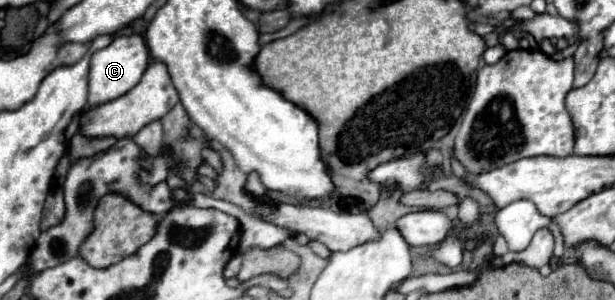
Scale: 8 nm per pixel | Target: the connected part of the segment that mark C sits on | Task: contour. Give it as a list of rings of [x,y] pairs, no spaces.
[[[138,33],[128,35],[128,37],[116,37],[108,47],[104,47],[104,49],[100,49],[100,51],[96,51],[92,55],[92,61],[90,61],[90,95],[88,95],[88,103],[86,103],[86,107],[78,115],[74,116],[74,119],[72,119],[66,129],[66,151],[69,148],[72,136],[78,130],[80,117],[88,109],[92,109],[92,107],[96,107],[100,103],[118,99],[124,93],[128,93],[140,81],[140,77],[146,71],[148,63],[150,63],[150,53],[148,53],[146,41]]]

